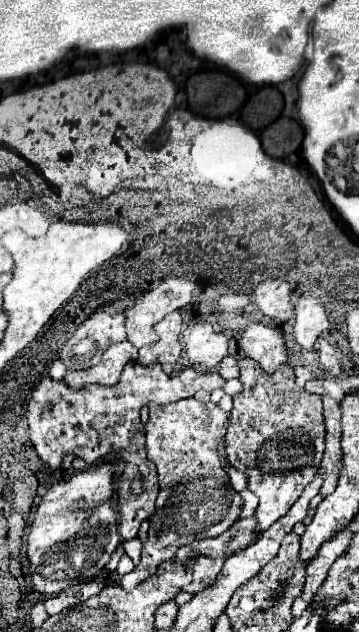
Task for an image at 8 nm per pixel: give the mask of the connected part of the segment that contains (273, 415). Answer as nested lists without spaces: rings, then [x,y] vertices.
[[[240,359],[238,379],[244,383],[244,391],[234,397],[226,455],[232,467],[248,475],[248,489],[260,497],[254,517],[258,519],[256,531],[264,531],[288,513],[318,471],[326,437],[322,399],[298,387],[296,375],[288,365],[266,375],[256,361]]]

